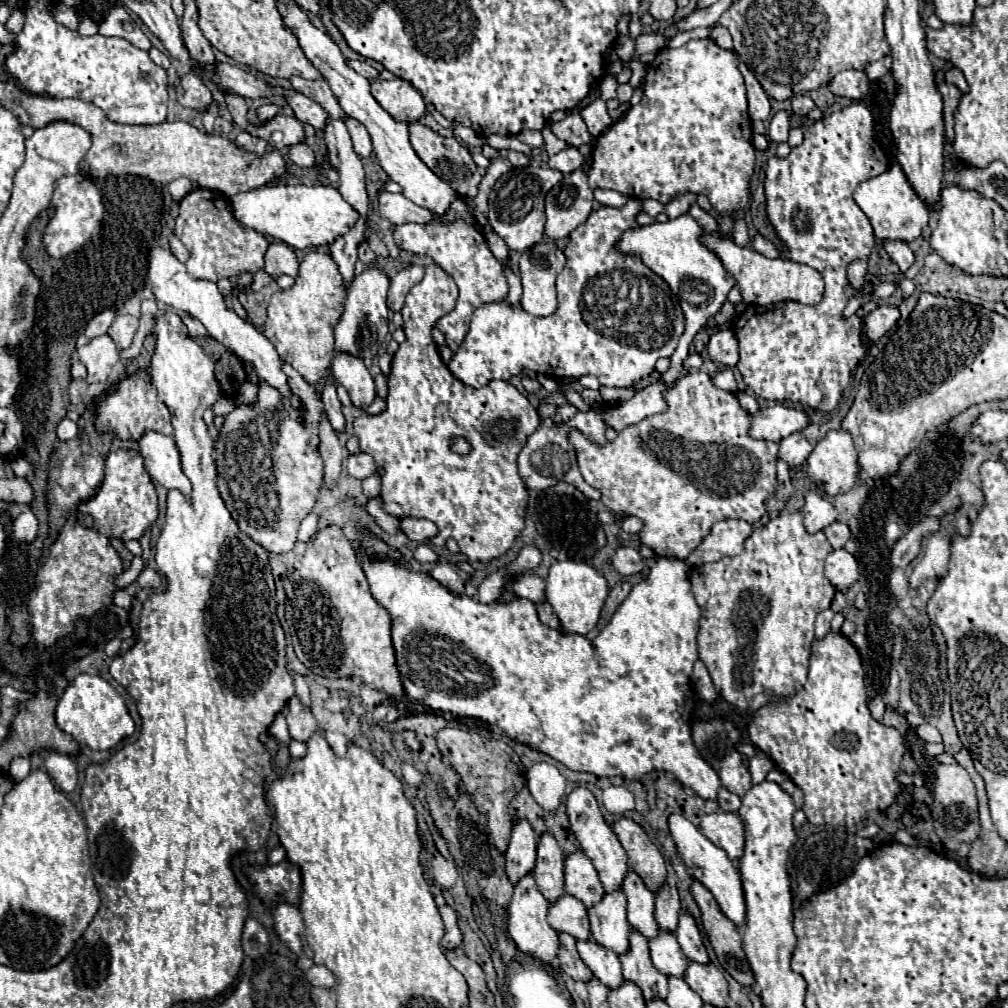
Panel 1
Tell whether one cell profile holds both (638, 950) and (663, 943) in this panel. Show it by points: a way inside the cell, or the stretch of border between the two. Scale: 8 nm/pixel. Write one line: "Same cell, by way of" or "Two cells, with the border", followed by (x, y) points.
Two cells, with the border (649, 939), (649, 949), (653, 965), (662, 974), (665, 974), (668, 977)

